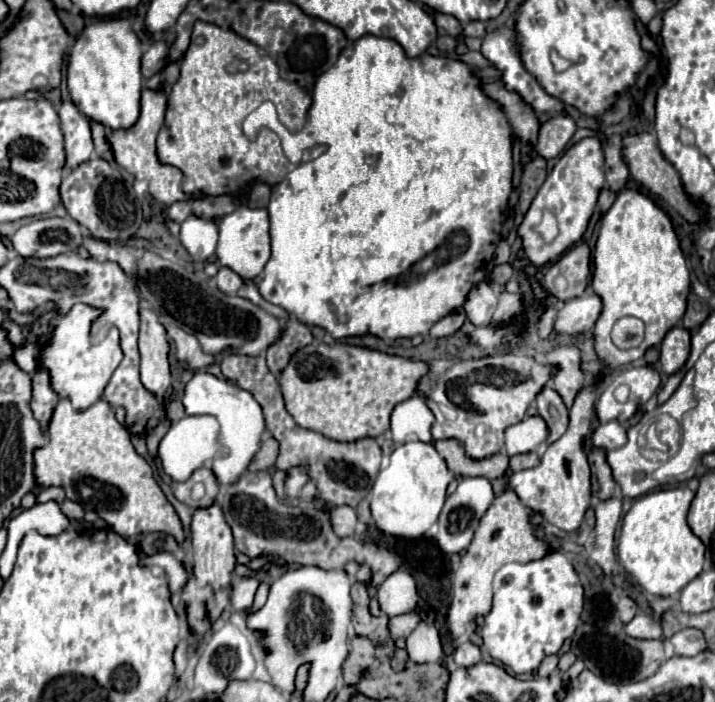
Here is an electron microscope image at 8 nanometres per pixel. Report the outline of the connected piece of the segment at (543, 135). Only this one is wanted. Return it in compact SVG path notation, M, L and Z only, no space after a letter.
M569 116L549 118L539 128L535 152L539 156L543 156L545 160L559 156L565 150L565 146L571 140L571 136L575 134L575 130L577 130L577 126L575 126L573 118L569 118Z

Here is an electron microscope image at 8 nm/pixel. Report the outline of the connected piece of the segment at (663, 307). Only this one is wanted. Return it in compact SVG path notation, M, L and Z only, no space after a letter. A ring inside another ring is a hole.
M637 190L619 192L615 204L603 216L595 254L593 254L593 262L595 262L595 270L593 270L591 288L603 300L603 312L601 312L601 316L595 324L595 330L593 330L595 352L607 368L615 370L621 364L629 364L633 360L639 360L647 348L659 346L663 336L683 318L685 306L687 306L687 296L689 296L689 268L687 268L685 256L681 252L681 246L679 246L679 240L677 240L677 234L673 230L669 216L649 196L645 196ZM625 316L635 316L635 318L641 318L645 322L645 338L643 338L641 346L631 348L629 352L619 350L611 340L613 324Z

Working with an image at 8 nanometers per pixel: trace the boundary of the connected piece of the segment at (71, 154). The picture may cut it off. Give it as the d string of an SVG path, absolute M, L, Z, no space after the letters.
M71 100L61 102L59 110L61 130L65 136L65 152L67 162L65 168L77 168L93 156L93 140L91 140L91 122L83 116Z

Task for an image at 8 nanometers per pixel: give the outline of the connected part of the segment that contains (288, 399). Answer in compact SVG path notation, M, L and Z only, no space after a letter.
M309 344L305 350L293 354L291 362L281 374L281 390L285 398L287 412L295 418L301 428L315 430L331 440L351 442L361 438L379 438L389 430L389 416L393 408L415 396L421 378L429 376L431 368L421 360L407 360L401 356L383 354L377 350L347 346L347 344Z

